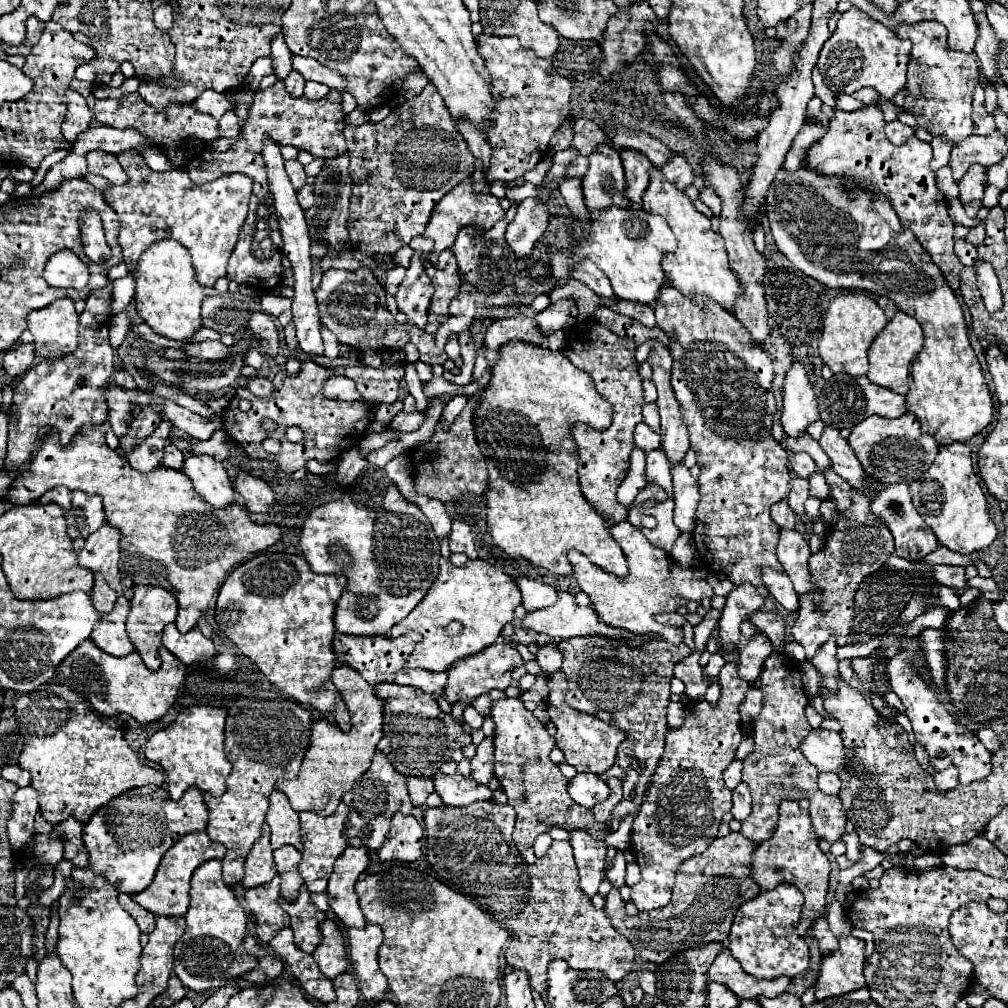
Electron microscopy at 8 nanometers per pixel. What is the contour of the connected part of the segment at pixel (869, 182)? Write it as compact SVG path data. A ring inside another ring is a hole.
M864 106L850 114L836 110L830 130L808 148L806 166L820 176L838 176L846 190L866 188L872 194L888 198L902 226L910 228L918 242L930 252L932 262L946 274L952 290L960 288L960 270L964 264L954 252L954 222L948 216L944 194L936 186L936 174L930 168L932 146L912 136L904 146L894 146L884 134L884 118L878 106Z

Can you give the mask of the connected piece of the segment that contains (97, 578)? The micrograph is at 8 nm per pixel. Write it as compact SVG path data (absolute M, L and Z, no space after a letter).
M94 574L94 590L92 590L92 598L94 598L94 606L98 606L98 612L108 614L114 610L114 602L118 598L118 594L114 594L114 590L104 582L102 574Z

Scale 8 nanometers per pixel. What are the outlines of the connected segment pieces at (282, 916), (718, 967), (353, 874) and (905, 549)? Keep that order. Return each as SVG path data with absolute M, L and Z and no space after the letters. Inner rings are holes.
M278 874L270 882L258 886L258 888L246 890L244 898L248 902L248 908L254 914L256 938L262 944L268 944L270 938L274 938L274 934L282 926L290 924L288 914L278 904L278 896L280 896L280 878L278 878Z
M724 948L716 960L712 962L712 966L706 972L708 982L718 982L726 988L730 988L740 1000L742 998L758 998L758 996L766 996L766 998L774 998L782 992L786 992L786 986L790 982L790 978L786 976L778 976L772 980L758 980L750 974L746 974L738 960L734 960L730 956L730 950Z
M346 848L346 852L336 860L334 864L334 872L328 880L328 896L330 896L330 908L334 910L334 914L348 926L348 928L364 928L366 926L366 920L360 912L360 906L358 906L358 896L356 896L356 880L358 876L368 868L368 850L362 850L362 848Z
M890 484L890 486L880 488L876 494L878 496L872 498L870 508L872 508L872 514L878 516L892 532L894 542L896 542L896 556L916 562L938 548L938 538L936 538L934 530L924 522L924 518L916 512L912 498L910 498L910 490L906 484Z

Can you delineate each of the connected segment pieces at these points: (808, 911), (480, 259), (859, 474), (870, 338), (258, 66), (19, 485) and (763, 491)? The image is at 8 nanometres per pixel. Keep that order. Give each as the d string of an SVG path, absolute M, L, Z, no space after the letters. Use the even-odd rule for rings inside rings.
M784 800L780 804L778 828L774 830L770 840L756 846L750 862L752 878L762 890L770 890L780 882L788 882L794 884L804 894L804 906L798 924L800 936L806 936L812 922L818 916L826 914L824 906L826 906L826 890L828 890L828 874L830 874L830 860L818 848L808 806L810 806L808 800Z
M526 182L520 188L508 190L506 196L510 200L510 210L506 212L506 216L500 222L496 222L490 230L480 230L480 232L476 228L464 228L464 230L458 232L456 242L452 246L452 252L454 252L456 260L458 260L458 268L460 268L462 280L470 282L476 290L486 290L486 294L502 290L506 284L512 284L512 280L514 280L514 274L516 274L516 256L510 250L510 246L506 246L504 232L506 232L508 224L512 222L512 218L516 214L518 204L522 200L526 200L528 196L534 196L534 186Z
M826 426L822 432L822 438L818 442L830 456L832 470L836 474L840 474L846 482L850 482L850 486L854 486L856 490L868 492L864 470L862 470L856 454L850 450L848 442L844 438L840 438L838 430L834 430L832 426Z
M840 294L830 302L818 352L834 374L846 372L850 376L862 376L868 372L868 348L888 322L884 310L876 306L876 300L866 294Z
M258 58L258 60L252 64L252 68L250 68L244 84L246 84L250 90L258 90L260 80L262 80L264 76L268 76L270 72L272 72L272 62L270 62L270 58Z
M84 426L68 446L60 446L56 432L50 432L22 478L10 486L6 498L16 504L30 504L54 486L84 490L104 498L106 520L124 534L120 542L120 572L132 578L134 584L158 584L174 590L180 608L176 618L180 632L190 632L196 626L222 582L238 564L280 540L276 524L252 522L244 506L234 502L226 508L214 508L204 502L182 470L164 466L148 474L134 470L124 456L108 448L104 434L96 426Z
M670 284L662 288L662 294L654 304L654 312L658 326L672 342L672 388L684 406L682 410L690 434L690 448L696 452L700 466L700 502L696 508L696 528L692 532L694 544L702 560L712 570L726 574L736 586L742 582L754 584L758 594L768 598L762 582L762 570L782 570L782 564L778 564L776 558L780 528L770 518L770 506L788 496L792 482L788 452L772 438L772 424L776 416L776 400L772 394L772 358L760 344L752 340L748 330L740 324L740 320L734 318L734 314L714 306L714 302L710 302L710 306L698 306L684 294L678 294L678 290L674 290Z

